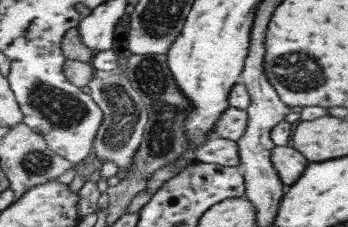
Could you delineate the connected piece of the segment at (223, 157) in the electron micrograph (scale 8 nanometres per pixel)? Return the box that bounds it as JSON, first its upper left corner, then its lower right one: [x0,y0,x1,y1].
[195,138,241,167]

